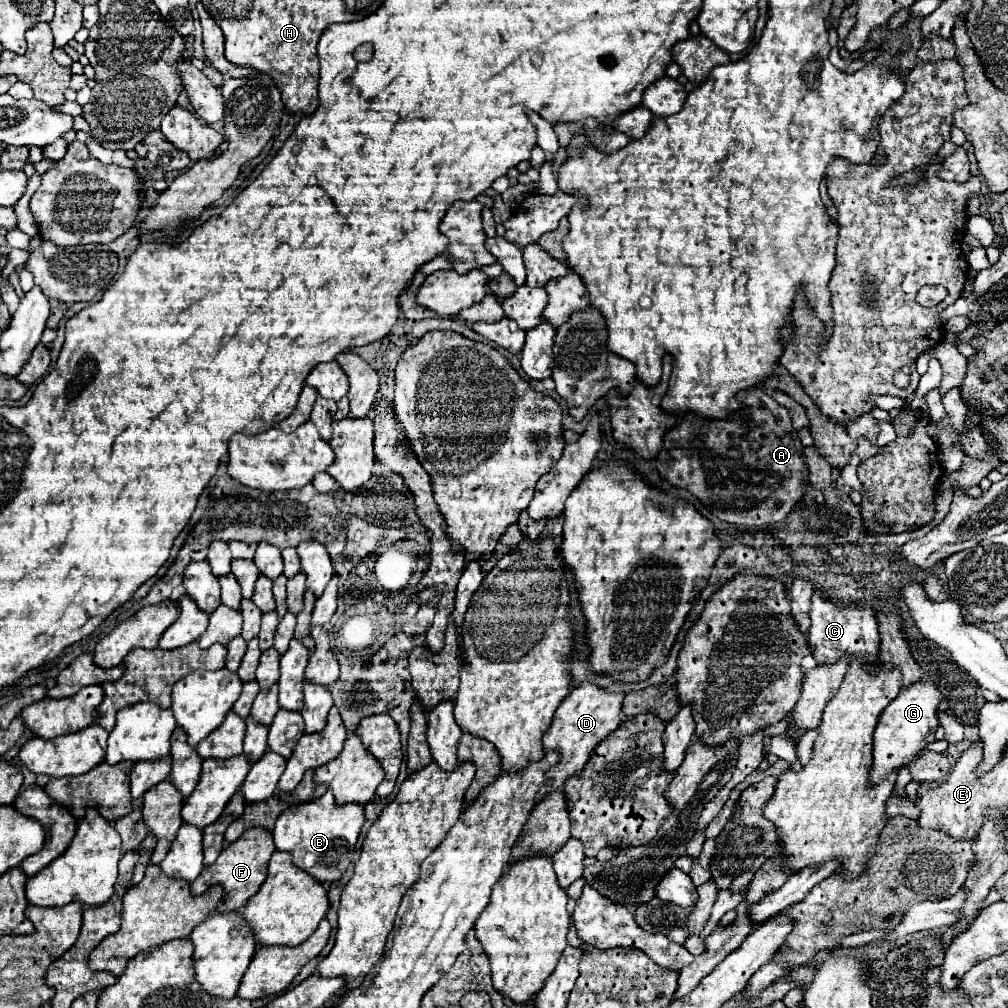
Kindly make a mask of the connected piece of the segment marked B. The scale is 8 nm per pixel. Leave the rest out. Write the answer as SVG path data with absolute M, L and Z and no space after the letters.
M327 790L323 796L307 802L305 806L297 806L297 810L289 810L289 814L281 814L281 818L277 818L273 828L275 848L289 852L293 864L305 870L309 876L317 878L321 884L333 884L343 876L351 862L363 820L363 806L335 806L333 794Z

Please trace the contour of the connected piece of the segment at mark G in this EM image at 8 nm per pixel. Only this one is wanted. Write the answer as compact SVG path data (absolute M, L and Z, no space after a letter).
M919 680L899 692L899 696L883 710L879 716L879 724L873 734L873 768L871 782L883 780L891 770L905 766L913 760L913 754L921 752L929 742L935 740L935 732L939 728L937 708L943 700L941 690L931 680Z

